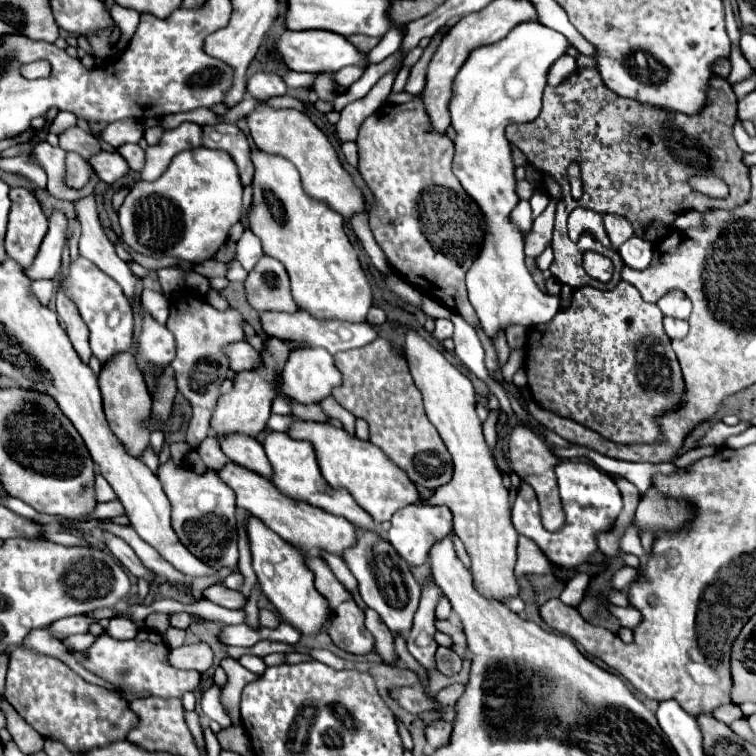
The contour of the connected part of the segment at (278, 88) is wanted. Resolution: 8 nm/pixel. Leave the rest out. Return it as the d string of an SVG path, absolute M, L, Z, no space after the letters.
M255 73L249 81L247 81L247 91L257 99L257 101L265 101L269 97L279 97L285 95L287 85L283 83L281 77L271 75L271 73Z

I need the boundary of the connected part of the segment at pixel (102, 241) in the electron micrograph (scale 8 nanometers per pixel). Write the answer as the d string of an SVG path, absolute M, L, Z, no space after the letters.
M85 195L73 201L73 207L77 211L77 217L81 221L81 237L79 237L79 253L93 261L97 267L107 271L125 291L129 301L133 303L135 297L135 273L127 267L125 261L121 261L115 253L113 243L107 239L99 215L97 215L97 203L93 195Z

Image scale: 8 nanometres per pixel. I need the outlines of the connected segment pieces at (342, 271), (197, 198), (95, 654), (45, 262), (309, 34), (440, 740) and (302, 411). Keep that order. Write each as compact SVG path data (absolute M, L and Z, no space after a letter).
M253 151L251 159L257 173L253 177L251 231L261 239L263 251L285 265L297 307L319 321L367 321L373 293L357 251L343 231L343 217L305 195L299 171L287 159L263 151Z
M189 149L177 153L167 171L155 181L137 181L119 207L119 223L123 241L137 253L149 257L179 257L189 263L205 261L227 241L229 229L239 221L243 205L243 185L239 183L239 169L227 151L217 149Z
M139 629L139 635L127 641L115 639L107 631L103 631L101 635L97 635L93 645L83 651L81 665L87 671L95 673L97 677L105 679L107 683L115 685L123 693L145 691L149 695L163 697L163 699L169 699L169 697L181 699L187 691L195 691L199 687L201 673L195 669L187 671L187 669L171 667L171 663L167 661L167 653L169 653L169 647L165 645L165 641L161 637L159 641L155 641L155 631Z
M53 209L49 217L49 231L39 247L39 253L25 273L29 279L55 279L61 267L61 253L69 241L69 219L63 211Z
M287 31L281 35L277 51L281 53L287 67L293 71L337 73L339 69L347 65L367 65L369 63L369 53L359 51L347 37L333 33L333 31Z
M433 721L433 723L427 725L425 735L427 735L429 745L431 745L433 749L439 749L441 745L445 745L445 743L449 741L451 731L453 731L451 723L447 723L447 721Z
M293 401L293 413L303 421L327 421L327 415L317 405L297 405Z

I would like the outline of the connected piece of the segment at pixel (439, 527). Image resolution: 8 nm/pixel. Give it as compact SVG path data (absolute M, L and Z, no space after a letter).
M411 503L395 511L395 515L391 517L391 529L387 533L387 539L409 565L423 565L427 561L427 551L431 551L433 543L445 539L451 531L453 531L453 515L449 507Z

